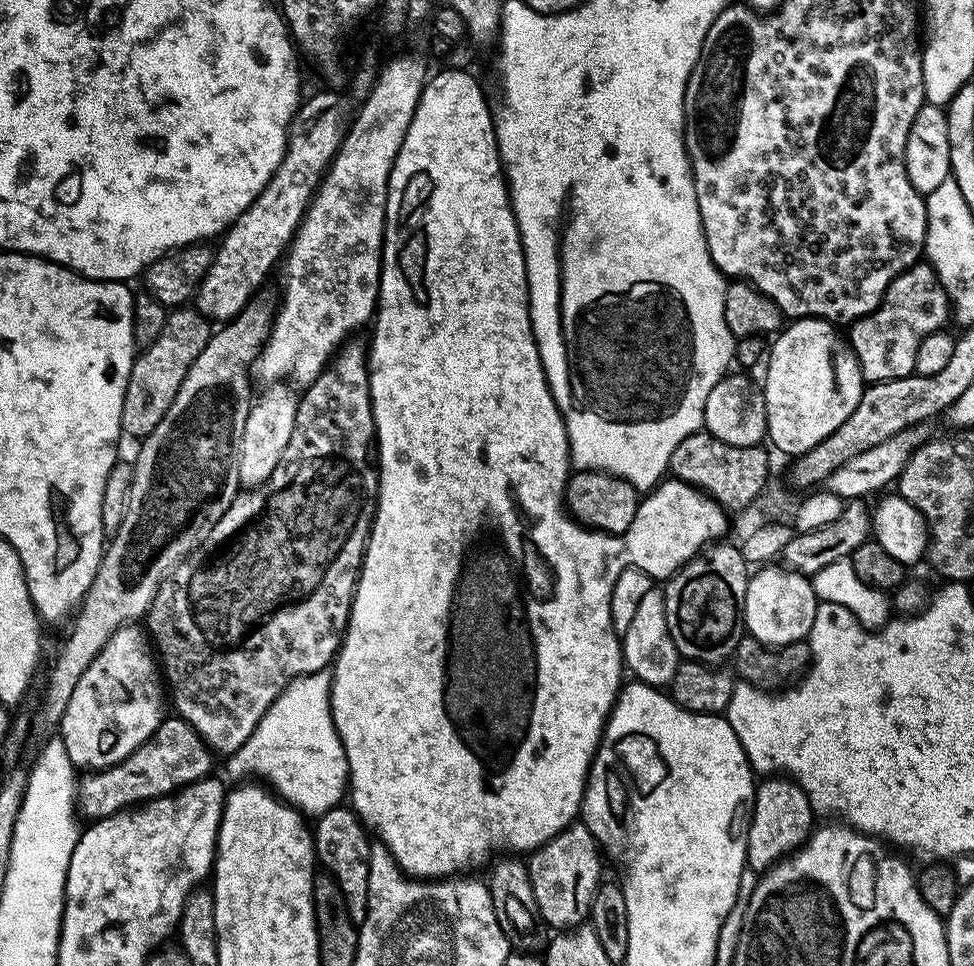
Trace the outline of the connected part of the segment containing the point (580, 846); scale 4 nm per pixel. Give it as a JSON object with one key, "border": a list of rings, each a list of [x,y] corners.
{"border":[[[573,822],[527,857],[530,886],[534,886],[534,902],[538,902],[540,916],[549,929],[573,929],[589,919],[592,899],[596,888],[602,883],[600,856],[602,849],[594,834],[590,834],[583,822]]]}

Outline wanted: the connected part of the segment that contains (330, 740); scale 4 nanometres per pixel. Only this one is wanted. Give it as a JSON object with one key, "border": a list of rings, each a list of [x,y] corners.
{"border":[[[331,671],[315,672],[300,676],[278,694],[278,698],[266,710],[266,714],[258,722],[254,734],[246,738],[246,742],[234,755],[227,757],[228,772],[236,782],[244,782],[249,778],[260,776],[266,781],[267,787],[281,800],[292,805],[297,812],[308,818],[318,818],[326,810],[337,807],[340,800],[345,799],[348,782],[348,759],[346,750],[336,733],[332,721],[332,674]]]}

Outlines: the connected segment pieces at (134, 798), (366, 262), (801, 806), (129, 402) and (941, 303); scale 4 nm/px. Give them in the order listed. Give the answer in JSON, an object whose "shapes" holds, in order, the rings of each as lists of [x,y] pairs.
{"shapes":[[[[165,718],[156,733],[141,748],[135,748],[121,764],[93,771],[85,775],[88,776],[85,780],[79,781],[79,811],[84,811],[89,816],[87,819],[95,822],[143,801],[157,800],[196,780],[205,779],[211,773],[208,771],[212,768],[212,760],[212,749],[205,746],[202,737],[187,722],[179,718]]],[[[396,56],[385,68],[383,65],[377,71],[370,94],[357,107],[360,108],[357,112],[355,109],[344,139],[340,141],[340,148],[332,157],[328,171],[324,173],[324,179],[316,189],[304,219],[300,221],[300,227],[283,257],[284,305],[275,309],[272,333],[256,358],[255,379],[257,376],[260,380],[268,380],[264,382],[289,380],[299,386],[314,383],[328,367],[336,349],[353,334],[359,333],[356,331],[364,323],[367,325],[373,319],[376,299],[380,297],[380,255],[384,245],[388,179],[398,158],[398,150],[402,150],[406,130],[410,130],[410,122],[414,118],[422,90],[430,79],[430,71],[424,65],[425,57],[421,56]]],[[[773,774],[756,785],[756,797],[752,803],[752,821],[748,827],[746,842],[747,867],[763,874],[773,864],[802,848],[814,831],[814,813],[806,794],[790,778]]],[[[181,306],[169,311],[166,326],[162,326],[158,338],[147,344],[132,362],[130,378],[126,382],[126,394],[122,398],[120,419],[120,431],[125,437],[146,437],[154,430],[154,426],[158,426],[158,422],[162,422],[194,358],[202,354],[213,331],[213,325],[208,317],[203,316],[195,306]]],[[[917,262],[890,282],[882,302],[873,312],[852,321],[846,336],[860,363],[860,373],[869,385],[874,385],[913,375],[914,358],[918,358],[922,338],[941,331],[947,320],[950,320],[950,301],[938,274],[931,264]]]]}

